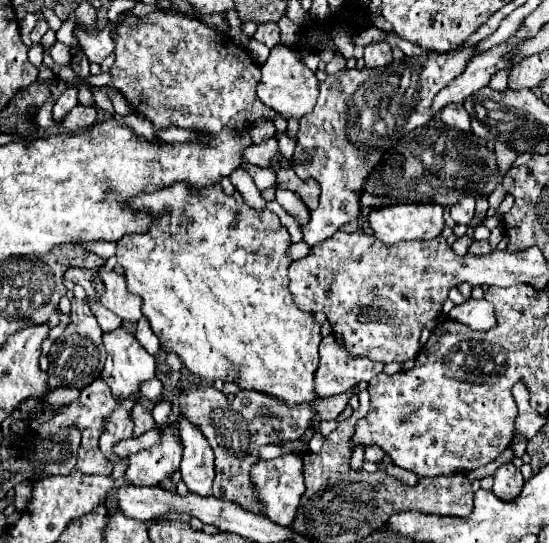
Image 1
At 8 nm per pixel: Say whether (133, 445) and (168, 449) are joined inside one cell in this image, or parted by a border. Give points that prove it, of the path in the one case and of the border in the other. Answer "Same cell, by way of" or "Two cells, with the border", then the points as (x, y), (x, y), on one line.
Two cells, with the border (127, 458), (159, 444), (161, 429)

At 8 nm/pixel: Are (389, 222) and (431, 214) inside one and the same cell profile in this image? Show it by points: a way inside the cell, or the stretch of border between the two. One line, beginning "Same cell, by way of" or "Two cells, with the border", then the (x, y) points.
Same cell, by way of (410, 220)

